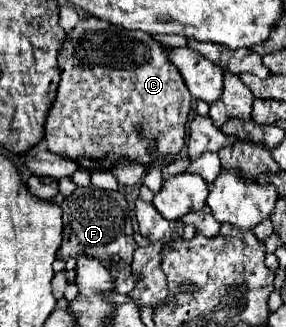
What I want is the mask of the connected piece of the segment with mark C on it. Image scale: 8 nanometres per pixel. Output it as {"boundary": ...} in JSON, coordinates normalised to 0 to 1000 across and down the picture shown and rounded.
{"boundary":[[[308,49],[287,55],[203,159],[210,257],[196,306],[182,312],[161,361],[154,428],[182,471],[259,489],[280,514],[315,526],[392,520],[420,489],[476,495],[517,514],[531,495],[608,483],[650,422],[650,373],[671,294],[587,177],[587,147],[490,92],[434,92],[371,61]]]}

